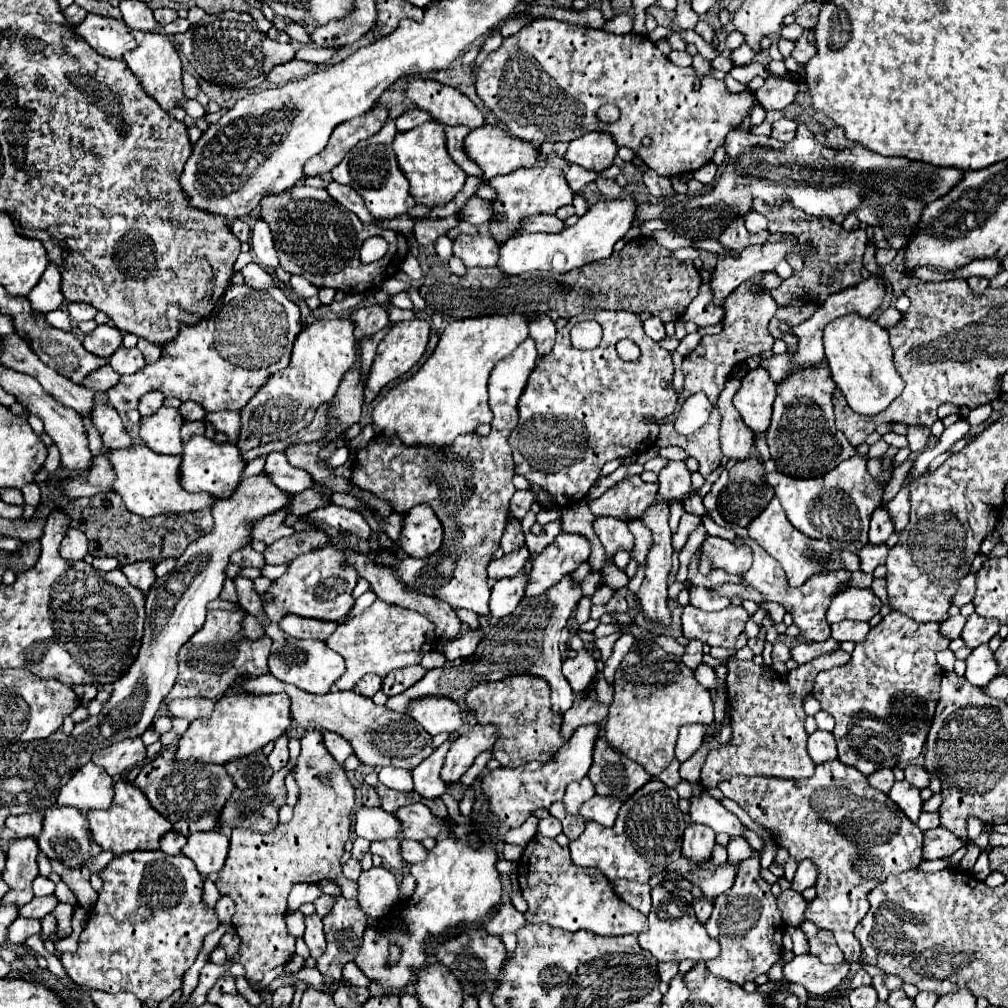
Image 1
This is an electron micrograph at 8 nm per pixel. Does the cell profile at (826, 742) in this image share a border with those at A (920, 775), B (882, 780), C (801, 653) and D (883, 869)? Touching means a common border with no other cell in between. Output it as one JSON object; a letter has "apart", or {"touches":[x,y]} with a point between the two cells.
{"A":"apart","B":"apart","C":"apart","D":{"touches":[827,760]}}

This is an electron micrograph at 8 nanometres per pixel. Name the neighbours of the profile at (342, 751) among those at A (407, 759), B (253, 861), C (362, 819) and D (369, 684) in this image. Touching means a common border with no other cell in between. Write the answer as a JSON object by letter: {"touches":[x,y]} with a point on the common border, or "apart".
{"A":{"touches":[343,737]},"B":{"touches":[328,751]},"C":"apart","D":"apart"}

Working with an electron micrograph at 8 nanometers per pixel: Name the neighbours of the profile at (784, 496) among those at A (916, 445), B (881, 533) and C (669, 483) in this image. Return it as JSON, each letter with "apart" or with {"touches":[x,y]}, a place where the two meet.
{"A":"apart","B":{"touches":[869,521]},"C":"apart"}

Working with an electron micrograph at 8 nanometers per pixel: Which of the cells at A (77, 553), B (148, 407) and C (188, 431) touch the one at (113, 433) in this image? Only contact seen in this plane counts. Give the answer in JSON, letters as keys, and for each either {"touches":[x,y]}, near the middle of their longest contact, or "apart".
{"A":"apart","B":"apart","C":"apart"}

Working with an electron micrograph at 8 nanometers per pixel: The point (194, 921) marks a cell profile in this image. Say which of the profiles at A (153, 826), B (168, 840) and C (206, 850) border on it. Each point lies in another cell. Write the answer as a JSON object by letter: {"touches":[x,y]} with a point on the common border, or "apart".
{"A":{"touches":[136,851]},"B":{"touches":[169,853]},"C":{"touches":[193,863]}}

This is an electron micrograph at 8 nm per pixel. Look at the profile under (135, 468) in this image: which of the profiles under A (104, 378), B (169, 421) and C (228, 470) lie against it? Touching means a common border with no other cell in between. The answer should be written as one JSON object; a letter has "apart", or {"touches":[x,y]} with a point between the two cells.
{"A":"apart","B":{"touches":[158,451]},"C":{"touches":[183,484]}}

